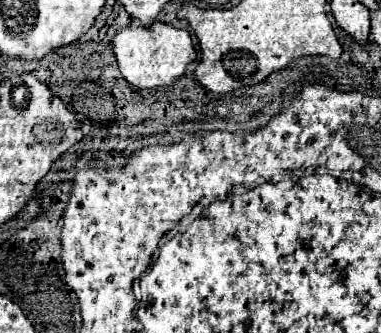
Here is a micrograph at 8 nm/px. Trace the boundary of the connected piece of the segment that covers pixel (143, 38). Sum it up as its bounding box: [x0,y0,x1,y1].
[111,21,195,89]

